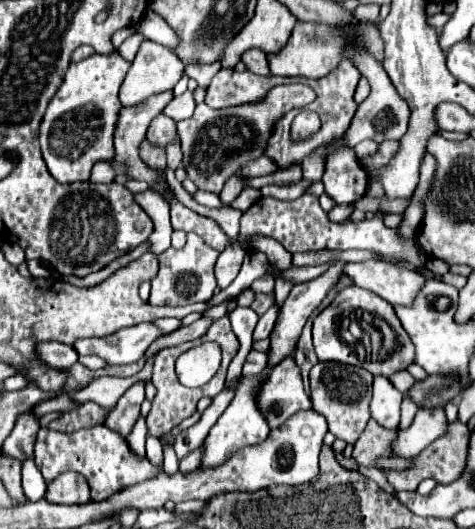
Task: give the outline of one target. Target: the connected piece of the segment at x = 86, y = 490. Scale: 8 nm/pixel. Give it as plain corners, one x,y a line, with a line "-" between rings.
62,472
58,478
54,478
54,482
48,484
46,500
54,504
90,502
90,486
78,472

